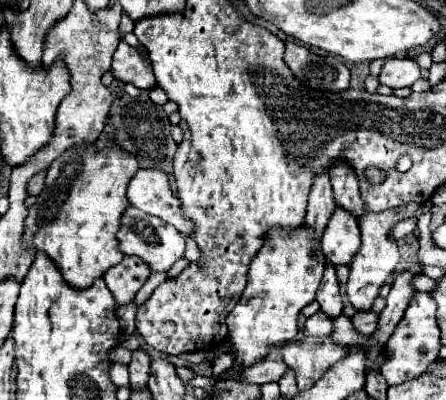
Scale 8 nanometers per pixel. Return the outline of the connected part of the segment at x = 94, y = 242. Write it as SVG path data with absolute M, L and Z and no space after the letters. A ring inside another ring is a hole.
M94 144L66 150L46 172L44 190L36 200L40 220L38 232L32 238L32 220L26 220L22 236L24 246L42 250L60 268L68 286L78 290L90 288L96 278L102 278L108 268L120 264L124 258L118 250L116 232L124 208L130 206L126 186L136 170L136 158L120 146L106 150L106 156L104 152L96 152Z

